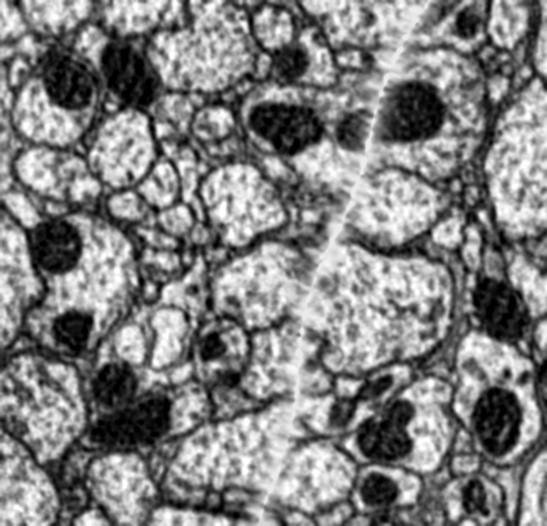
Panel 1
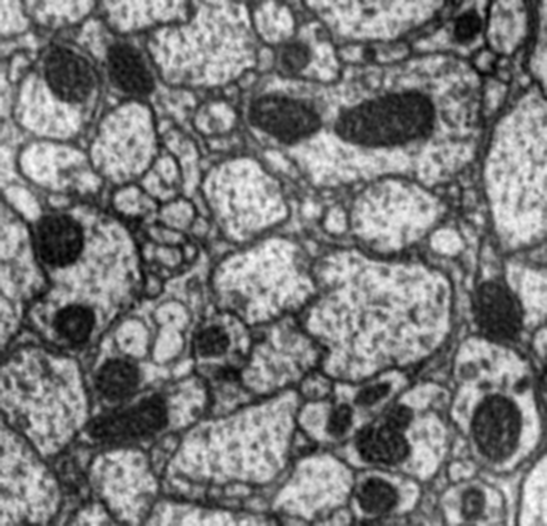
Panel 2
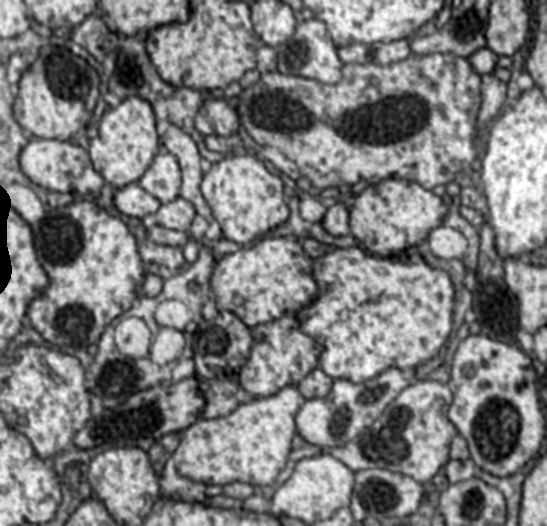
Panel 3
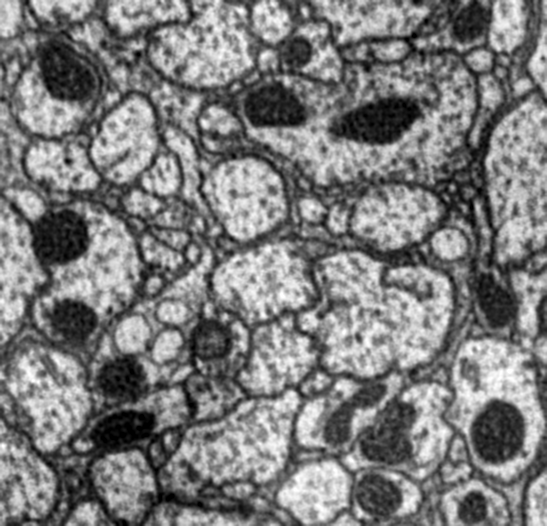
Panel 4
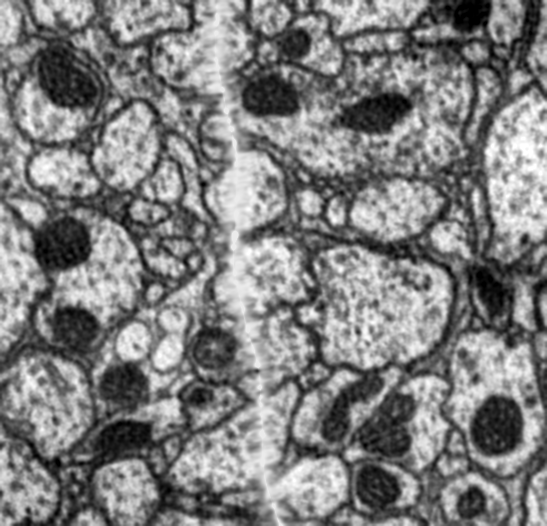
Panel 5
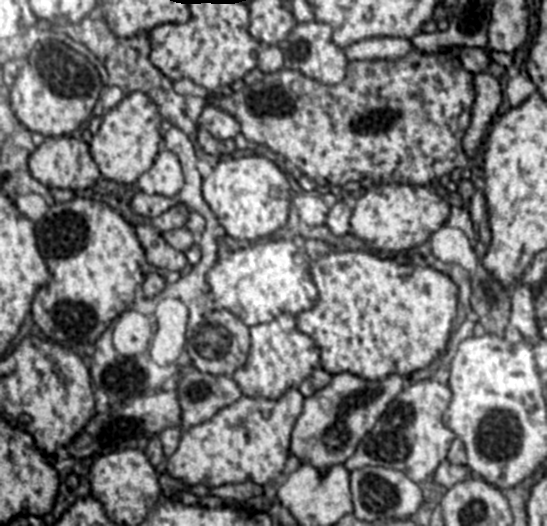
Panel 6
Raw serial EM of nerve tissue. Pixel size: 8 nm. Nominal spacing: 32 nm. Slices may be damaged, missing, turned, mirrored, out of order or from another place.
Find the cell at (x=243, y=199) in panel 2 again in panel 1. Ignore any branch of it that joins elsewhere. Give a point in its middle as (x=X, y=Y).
(x=241, y=204)

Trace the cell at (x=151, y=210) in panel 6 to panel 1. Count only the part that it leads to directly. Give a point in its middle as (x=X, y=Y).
(x=125, y=206)

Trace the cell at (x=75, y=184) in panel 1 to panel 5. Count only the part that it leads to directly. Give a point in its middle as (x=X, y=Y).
(x=61, y=173)

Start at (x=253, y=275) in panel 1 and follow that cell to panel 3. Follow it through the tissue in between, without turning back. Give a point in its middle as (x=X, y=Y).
(x=260, y=284)

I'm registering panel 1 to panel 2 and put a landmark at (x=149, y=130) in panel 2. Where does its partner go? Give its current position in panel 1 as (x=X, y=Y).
(x=147, y=136)

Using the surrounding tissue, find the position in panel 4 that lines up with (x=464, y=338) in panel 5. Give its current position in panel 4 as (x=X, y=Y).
(x=465, y=346)

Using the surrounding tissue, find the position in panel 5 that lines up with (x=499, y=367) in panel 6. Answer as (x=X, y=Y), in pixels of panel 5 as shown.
(x=498, y=359)

